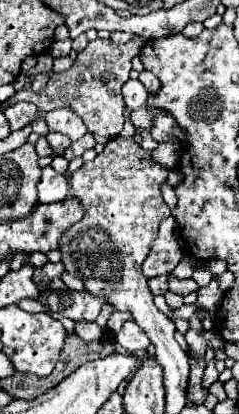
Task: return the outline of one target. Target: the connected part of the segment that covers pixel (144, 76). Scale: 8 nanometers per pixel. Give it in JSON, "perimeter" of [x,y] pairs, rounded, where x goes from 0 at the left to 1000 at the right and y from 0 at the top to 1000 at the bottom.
{"perimeter":[[[598,169],[590,179],[582,179],[582,193],[590,193],[590,203],[640,227],[640,222],[657,222],[665,213],[674,213],[674,198],[657,193],[657,184],[640,179],[640,174],[615,174],[615,169]]]}

